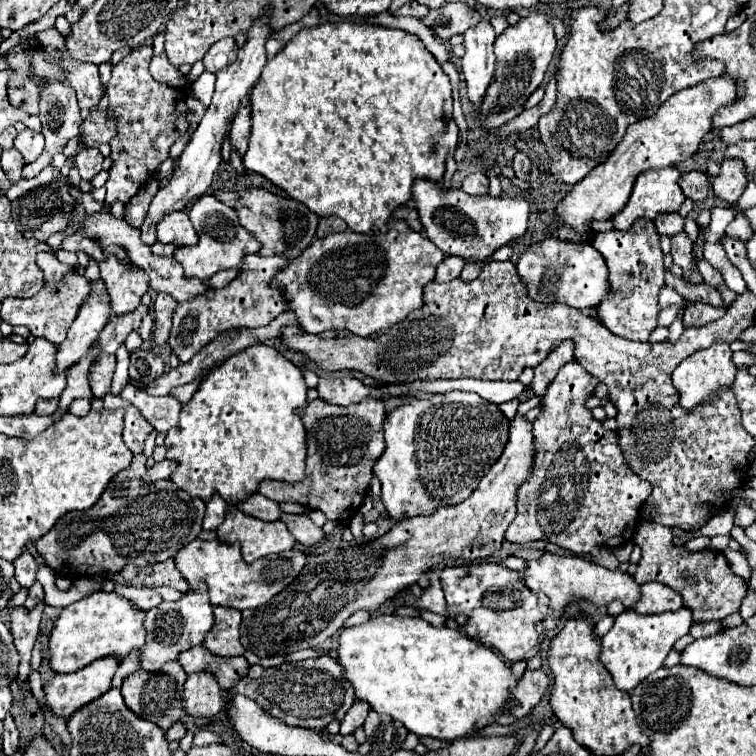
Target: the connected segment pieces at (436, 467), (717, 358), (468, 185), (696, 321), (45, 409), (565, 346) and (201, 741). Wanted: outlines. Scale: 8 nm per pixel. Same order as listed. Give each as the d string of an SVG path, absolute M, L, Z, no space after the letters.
M452 391L432 399L410 399L384 421L386 451L374 465L382 483L382 503L390 519L426 515L436 507L456 505L470 497L480 479L500 459L510 421L476 393Z
M714 343L708 349L696 351L694 355L686 357L672 373L674 387L680 395L680 407L684 411L694 411L694 407L716 399L722 389L732 389L736 379L736 365L732 363L732 351L728 343Z
M482 171L470 173L462 181L462 191L470 193L470 195L484 195L484 193L488 193L488 177Z
M690 303L682 315L682 323L684 327L704 327L716 319L720 319L726 313L726 309L718 309L706 303Z
M58 397L56 399L40 399L36 403L36 413L38 415L52 415L56 409L58 409Z
M564 341L560 347L556 347L540 365L534 367L534 379L530 383L530 389L534 391L534 395L544 395L544 391L548 389L548 385L552 383L552 379L556 377L556 371L568 363L568 359L574 359L574 347L572 341Z
M198 731L196 735L194 735L194 741L192 741L192 745L194 747L200 747L200 745L208 745L208 743L220 743L222 739L216 735L216 733L212 733L212 731Z

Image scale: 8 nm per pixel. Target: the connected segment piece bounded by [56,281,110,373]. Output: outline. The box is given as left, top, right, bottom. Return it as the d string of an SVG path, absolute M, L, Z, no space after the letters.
M104 281L92 283L88 299L82 303L78 319L68 331L68 337L58 345L56 351L56 373L70 369L96 341L96 335L104 329L110 317L110 299Z

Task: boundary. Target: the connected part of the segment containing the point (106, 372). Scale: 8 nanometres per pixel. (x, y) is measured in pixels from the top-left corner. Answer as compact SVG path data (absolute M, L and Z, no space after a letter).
M100 355L94 361L94 365L88 371L88 383L90 383L90 389L92 389L94 397L100 399L110 391L114 367L116 367L116 357L114 355Z

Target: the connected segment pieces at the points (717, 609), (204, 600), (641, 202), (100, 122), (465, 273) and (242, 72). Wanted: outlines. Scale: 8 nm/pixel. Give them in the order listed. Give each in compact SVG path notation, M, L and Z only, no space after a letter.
M642 521L636 527L634 543L642 549L642 559L634 573L634 581L638 585L644 585L648 581L658 581L672 587L682 595L684 605L692 611L694 621L722 621L724 617L736 613L740 609L742 597L746 595L748 583L732 573L724 553L716 549L702 549L690 553L686 547L676 547L672 539L674 535L670 527L648 521Z
M204 583L200 585L198 591L190 591L178 601L164 601L160 607L146 611L144 617L146 643L142 647L140 667L146 671L162 671L164 663L178 661L180 651L188 651L190 647L204 643L204 635L212 629L212 625L214 625L214 615Z
M662 167L662 169L644 171L636 179L632 195L630 195L630 201L626 203L626 207L618 215L614 215L610 219L614 223L614 229L628 231L634 225L634 221L638 221L638 219L650 219L650 221L654 221L662 213L674 213L674 211L678 211L680 205L686 199L684 193L682 193L682 189L678 187L678 177L680 177L680 171L676 167Z
M108 109L90 111L90 115L82 121L78 139L84 147L98 147L102 143L110 143L116 135L116 121L108 115Z
M468 263L461 271L459 278L462 280L473 280L480 275L483 266L483 263Z
M260 17L252 29L248 31L248 41L246 45L238 51L238 59L236 63L232 63L230 67L226 67L224 71L218 71L216 73L216 93L212 97L212 103L206 111L206 115L202 117L202 121L198 123L188 147L184 149L182 157L178 159L180 161L180 167L174 171L174 177L156 193L156 197L152 199L150 203L150 211L146 215L146 221L142 223L140 231L142 231L142 241L146 245L152 245L156 243L156 225L160 223L160 219L164 219L164 215L172 213L172 211L180 211L188 205L188 201L194 201L198 199L200 195L204 195L212 183L212 177L214 173L218 171L218 167L222 165L222 157L220 157L220 151L222 151L222 143L226 139L226 133L228 133L228 125L230 121L234 119L238 107L240 107L240 101L248 95L248 91L256 85L256 79L260 79L260 71L266 63L266 49L264 49L264 43L270 35L270 29L268 29L268 19L266 17Z

